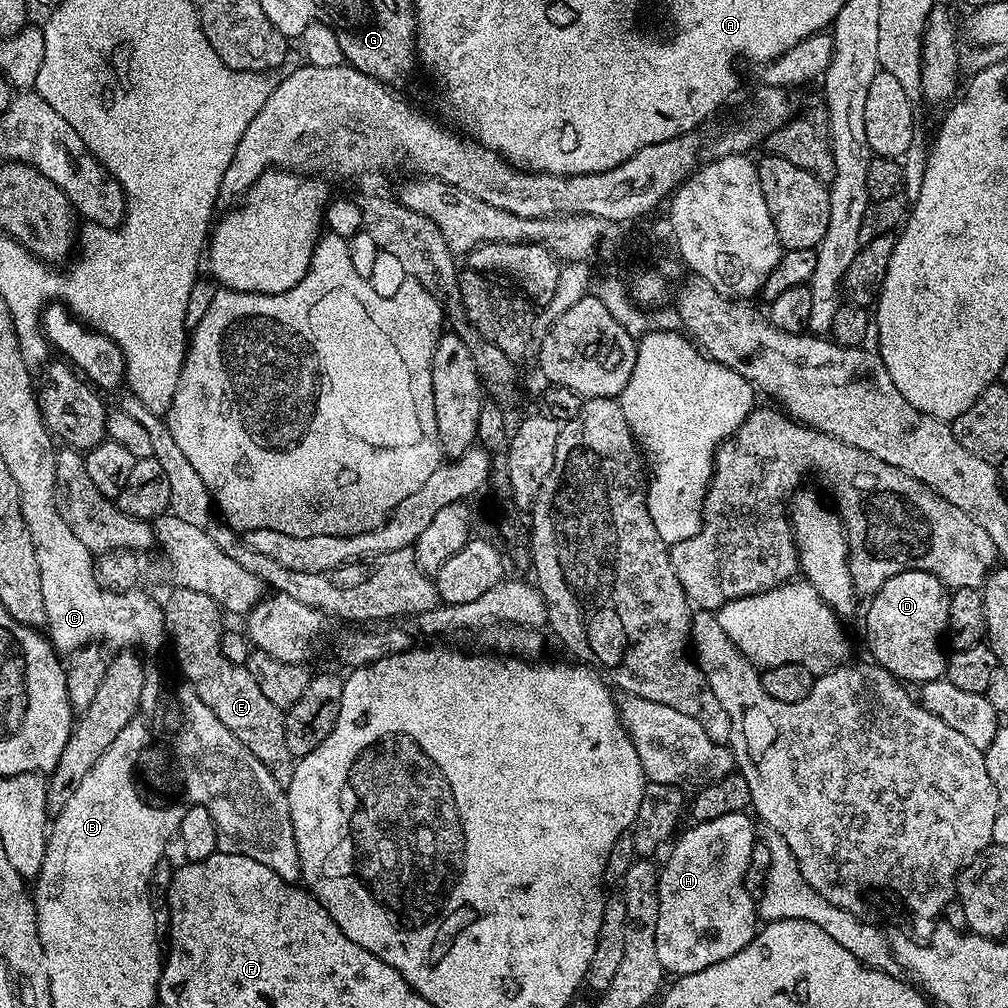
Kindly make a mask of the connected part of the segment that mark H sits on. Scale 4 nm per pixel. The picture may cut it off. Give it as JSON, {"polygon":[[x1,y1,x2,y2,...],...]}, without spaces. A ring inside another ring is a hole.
{"polygon":[[744,812,720,815,718,818,695,823,673,843,673,850,659,869,657,888,659,908,656,918,655,941,658,962,662,963,665,973,681,976,697,973,698,970,716,965,726,958,733,957,751,942,758,931,758,906,755,897,745,886,746,866,756,843,754,826]]}

